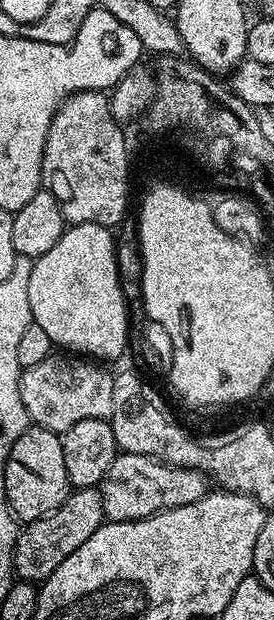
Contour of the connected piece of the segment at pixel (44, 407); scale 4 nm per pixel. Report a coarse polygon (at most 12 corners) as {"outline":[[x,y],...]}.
{"outline":[[86,357],[25,368],[31,424],[65,433],[114,414],[114,375]]}

